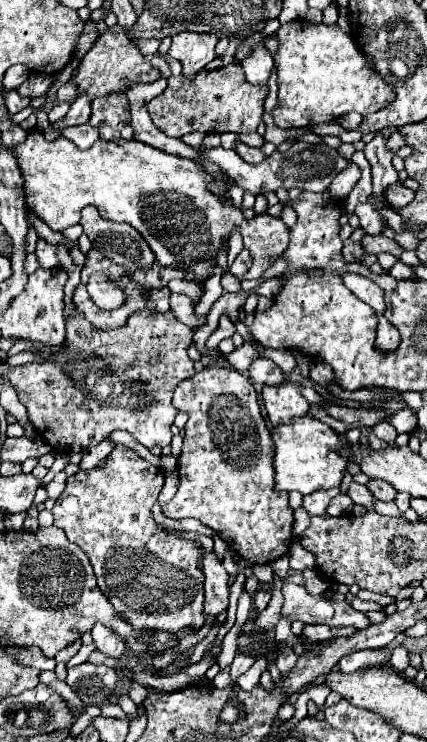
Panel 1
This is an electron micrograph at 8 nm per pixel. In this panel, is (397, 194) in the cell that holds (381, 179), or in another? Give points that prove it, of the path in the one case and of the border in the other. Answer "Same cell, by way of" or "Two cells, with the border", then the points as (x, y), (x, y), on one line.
Two cells, with the border (387, 206), (386, 200), (384, 199), (384, 191), (386, 191), (388, 187), (391, 187), (393, 184), (399, 182)

